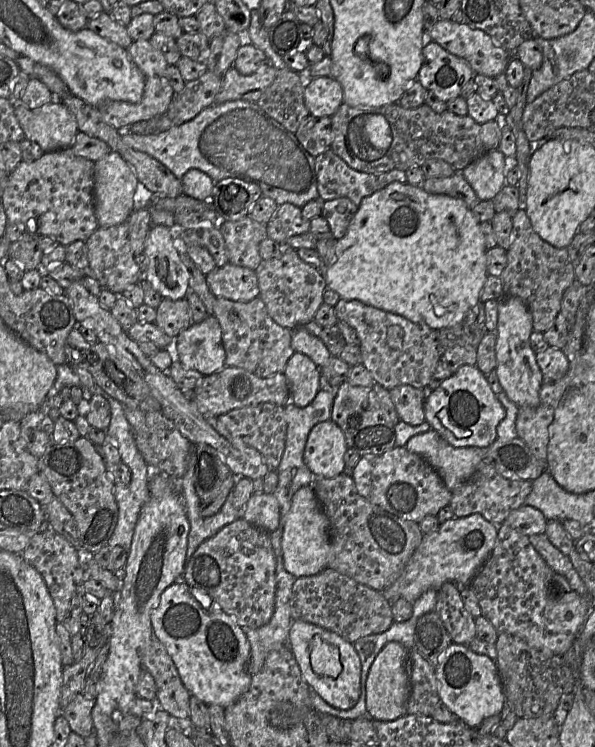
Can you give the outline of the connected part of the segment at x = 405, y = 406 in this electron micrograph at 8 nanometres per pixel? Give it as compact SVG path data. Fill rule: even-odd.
M402 385L390 390L400 421L411 426L419 426L425 422L426 394L427 389L418 389L410 385Z

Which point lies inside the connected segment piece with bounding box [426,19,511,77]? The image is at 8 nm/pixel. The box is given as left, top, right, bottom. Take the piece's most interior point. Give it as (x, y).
(476, 47)

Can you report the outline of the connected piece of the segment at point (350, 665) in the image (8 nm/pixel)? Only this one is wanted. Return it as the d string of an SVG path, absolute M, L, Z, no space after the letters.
M293 620L287 644L290 645L304 680L325 702L340 710L356 705L361 696L362 664L353 643L310 622Z

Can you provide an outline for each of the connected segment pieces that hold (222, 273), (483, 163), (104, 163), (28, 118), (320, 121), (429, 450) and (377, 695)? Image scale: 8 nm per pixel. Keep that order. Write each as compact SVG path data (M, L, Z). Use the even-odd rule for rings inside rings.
M231 263L216 267L206 275L206 281L217 298L249 302L260 296L256 272L246 267Z
M497 148L471 162L461 174L480 201L493 200L506 185L507 165L508 158Z
M109 151L94 164L94 208L100 227L116 226L128 219L137 208L145 208L138 201L139 181L124 158L115 151Z
M20 98L13 100L14 112L26 139L37 143L44 152L72 147L79 132L77 121L59 100L30 109Z
M309 114L300 124L295 136L305 150L316 157L331 149L334 139L331 117Z
M433 429L411 437L404 447L422 457L452 492L485 460L484 448L453 447Z
M399 642L387 643L371 664L365 682L367 716L382 721L392 721L407 714L410 681L407 670L409 650Z

